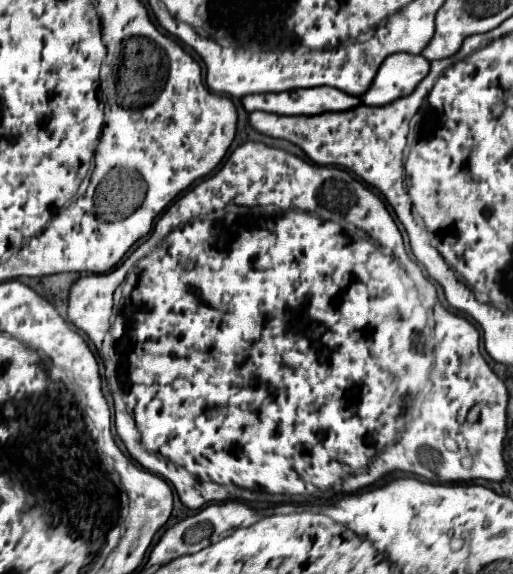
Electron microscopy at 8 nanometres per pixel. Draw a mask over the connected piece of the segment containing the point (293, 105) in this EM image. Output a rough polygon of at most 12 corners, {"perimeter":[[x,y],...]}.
{"perimeter":[[336,88],[250,94],[248,112],[322,114],[354,108]]}

